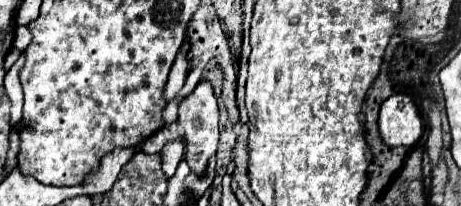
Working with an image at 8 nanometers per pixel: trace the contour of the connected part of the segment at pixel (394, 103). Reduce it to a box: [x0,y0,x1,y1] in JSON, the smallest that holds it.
[378,94,422,146]

